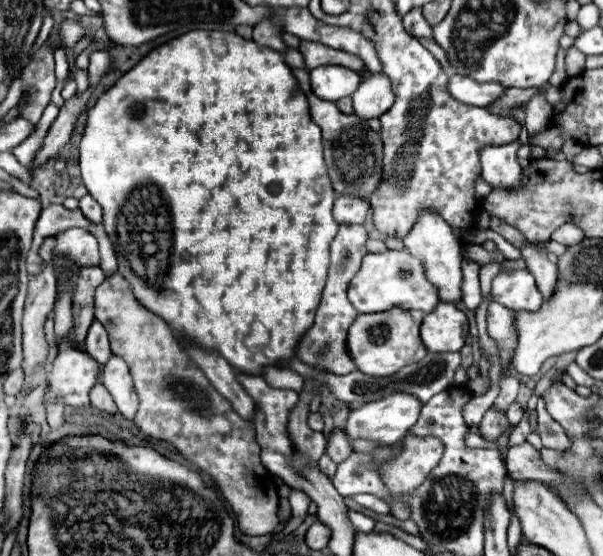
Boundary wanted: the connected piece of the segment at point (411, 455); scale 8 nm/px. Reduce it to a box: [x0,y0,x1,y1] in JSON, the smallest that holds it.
[374,436,442,520]

